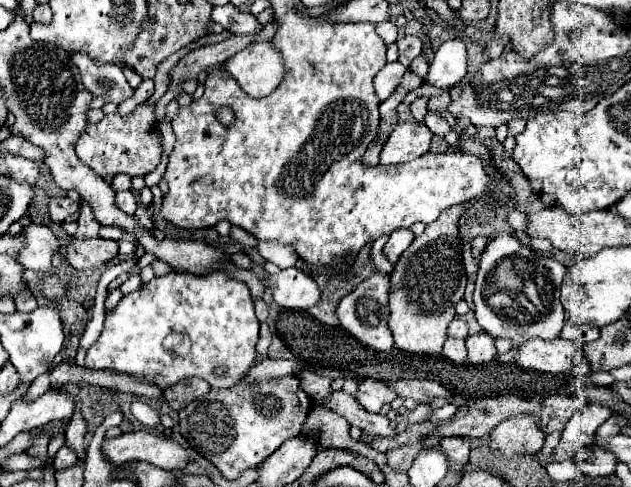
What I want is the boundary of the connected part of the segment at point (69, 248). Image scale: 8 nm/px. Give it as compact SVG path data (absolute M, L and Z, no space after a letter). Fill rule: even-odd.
M71 238L65 246L65 260L75 270L93 270L99 264L115 258L117 252L115 240L103 240L103 238Z

